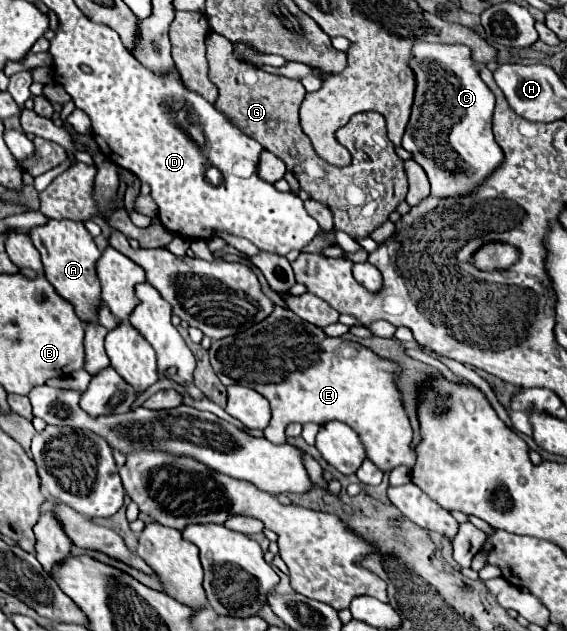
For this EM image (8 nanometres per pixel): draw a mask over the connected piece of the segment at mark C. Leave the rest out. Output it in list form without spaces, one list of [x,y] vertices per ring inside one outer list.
[[[416,43],[412,69],[416,73],[416,99],[402,147],[426,171],[432,197],[464,197],[476,191],[504,161],[492,135],[494,95],[478,75],[470,49],[464,45]]]

